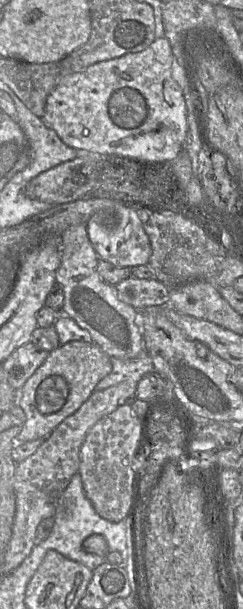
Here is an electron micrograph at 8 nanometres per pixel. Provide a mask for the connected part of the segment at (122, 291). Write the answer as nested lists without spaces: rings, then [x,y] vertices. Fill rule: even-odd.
[[[128,277],[115,285],[120,301],[140,311],[147,307],[166,306],[169,303],[169,287],[155,279]]]

